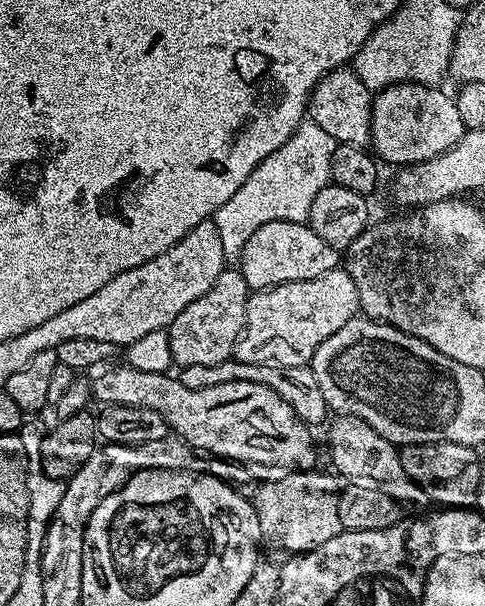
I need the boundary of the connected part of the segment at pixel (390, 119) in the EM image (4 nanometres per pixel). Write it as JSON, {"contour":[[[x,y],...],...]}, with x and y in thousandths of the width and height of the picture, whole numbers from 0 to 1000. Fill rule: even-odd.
{"contour":[[[808,139],[769,157],[763,244],[790,269],[794,264],[806,274],[831,274],[878,267],[903,261],[953,228],[961,213],[940,167],[911,147],[889,139]]]}

